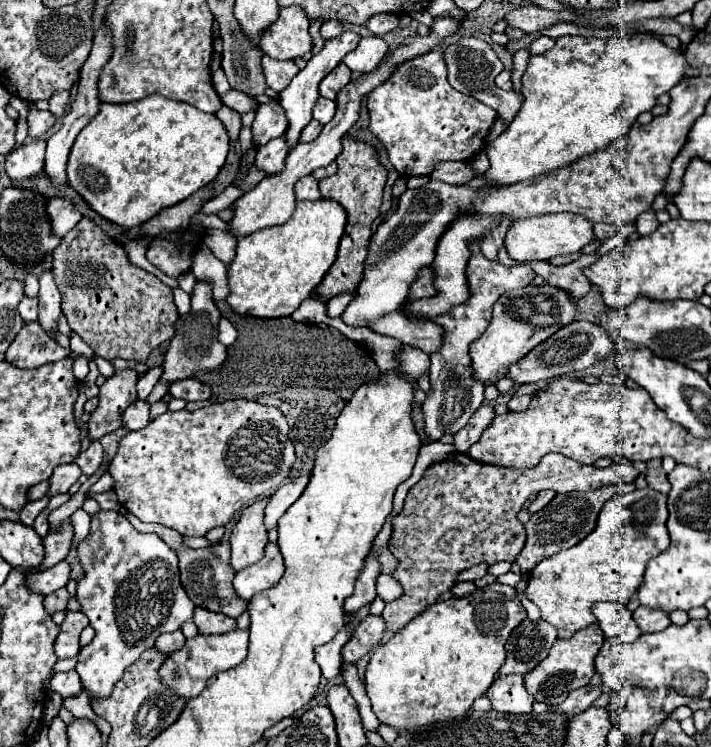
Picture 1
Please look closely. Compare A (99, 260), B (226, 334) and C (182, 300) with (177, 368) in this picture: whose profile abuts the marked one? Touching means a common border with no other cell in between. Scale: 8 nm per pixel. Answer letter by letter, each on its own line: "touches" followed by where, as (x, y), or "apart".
A: touches (174, 327)
B: touches (218, 333)
C: touches (189, 308)

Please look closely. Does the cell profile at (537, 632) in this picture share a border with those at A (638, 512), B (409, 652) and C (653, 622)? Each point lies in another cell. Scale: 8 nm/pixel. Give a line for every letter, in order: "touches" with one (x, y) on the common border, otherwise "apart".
A: touches (551, 624)
B: touches (505, 646)
C: apart

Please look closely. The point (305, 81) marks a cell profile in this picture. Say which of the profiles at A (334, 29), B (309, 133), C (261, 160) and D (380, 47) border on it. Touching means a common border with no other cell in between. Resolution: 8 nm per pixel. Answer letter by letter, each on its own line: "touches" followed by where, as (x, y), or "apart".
A: touches (335, 36)
B: touches (304, 128)
C: touches (286, 142)
D: touches (352, 50)

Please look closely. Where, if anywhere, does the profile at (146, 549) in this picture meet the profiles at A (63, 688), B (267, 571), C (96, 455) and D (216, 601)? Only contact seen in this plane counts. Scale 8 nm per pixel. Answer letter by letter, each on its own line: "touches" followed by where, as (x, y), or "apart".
A: touches (79, 678)
B: apart
C: apart
D: touches (168, 546)

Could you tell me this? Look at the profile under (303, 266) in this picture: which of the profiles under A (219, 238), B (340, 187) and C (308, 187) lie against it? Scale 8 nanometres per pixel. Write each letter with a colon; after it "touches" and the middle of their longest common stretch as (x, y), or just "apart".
A: touches (235, 252)
B: touches (339, 240)
C: touches (309, 200)

